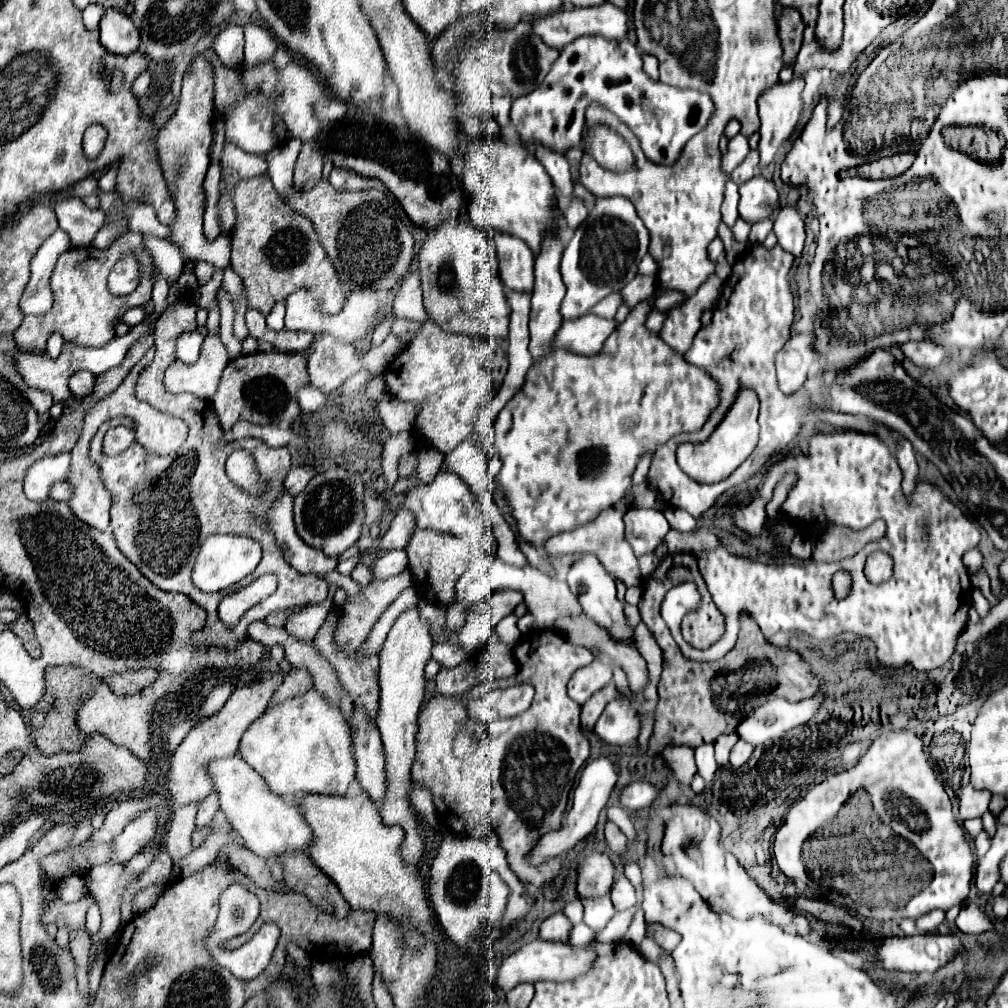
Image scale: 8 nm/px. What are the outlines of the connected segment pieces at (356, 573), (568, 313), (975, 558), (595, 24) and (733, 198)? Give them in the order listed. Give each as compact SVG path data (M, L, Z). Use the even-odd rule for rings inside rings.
M358 564L358 566L352 570L350 576L352 576L354 582L360 582L362 586L366 586L366 584L372 582L372 570L370 570L366 564Z
M624 196L598 198L584 224L574 230L570 244L562 254L560 272L564 274L566 296L562 300L564 320L584 316L604 296L618 292L634 280L642 256L648 252L648 230L638 218L632 202Z
M977 548L967 551L963 556L963 563L970 574L976 574L984 566L984 558Z
M606 2L602 6L594 6L594 8L572 8L572 10L560 10L554 12L550 16L542 16L534 20L534 32L548 44L554 48L564 48L568 42L572 42L574 38L580 38L584 34L598 34L604 38L624 38L628 34L628 14Z
M734 182L726 184L726 196L724 196L724 204L722 204L722 220L726 226L734 226L734 222L738 220L738 186Z

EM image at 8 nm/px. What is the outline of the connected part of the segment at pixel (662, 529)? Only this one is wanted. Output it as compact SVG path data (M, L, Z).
M646 508L628 510L624 516L624 524L626 524L626 540L630 542L636 556L654 552L656 546L664 540L666 532L670 530L670 524L660 510Z

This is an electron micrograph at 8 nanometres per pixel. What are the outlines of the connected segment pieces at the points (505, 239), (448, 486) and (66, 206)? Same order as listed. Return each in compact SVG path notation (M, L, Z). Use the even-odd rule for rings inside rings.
M498 234L496 236L498 246L498 264L500 264L500 278L506 288L516 292L532 294L534 284L534 254L524 244L524 240L510 236L510 234Z
M442 470L432 484L420 486L414 492L406 494L404 504L400 508L410 508L416 514L418 528L432 528L432 530L440 530L456 536L470 536L470 538L480 538L482 534L492 536L492 524L480 510L474 492L470 492L464 480L460 480L458 476L452 476L452 472Z
M66 196L66 198L54 200L52 208L58 216L60 228L66 230L72 244L78 244L78 246L88 246L104 224L104 212L100 208L90 210L80 198L74 200Z

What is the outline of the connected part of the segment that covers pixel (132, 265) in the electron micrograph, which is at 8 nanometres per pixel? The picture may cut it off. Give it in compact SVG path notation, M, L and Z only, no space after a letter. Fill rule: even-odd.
M124 254L112 268L108 276L108 288L112 294L122 296L136 290L140 282L140 264L134 254Z

